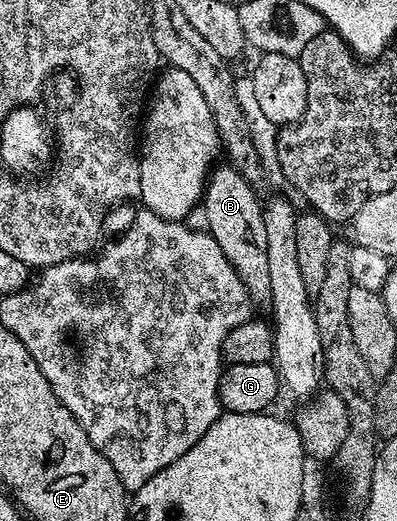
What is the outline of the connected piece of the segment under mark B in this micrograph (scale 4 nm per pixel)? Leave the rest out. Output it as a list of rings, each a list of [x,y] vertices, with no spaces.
[[[218,165],[210,173],[205,183],[203,210],[205,206],[206,224],[204,223],[204,225],[215,240],[215,244],[219,244],[219,248],[223,248],[223,256],[227,256],[227,260],[231,260],[239,280],[243,280],[243,288],[247,288],[250,303],[254,307],[268,307],[272,303],[273,296],[271,294],[271,275],[269,265],[267,265],[267,224],[265,223],[263,202],[262,199],[257,199],[257,194],[253,191],[254,183],[250,179],[232,165],[224,165]]]

